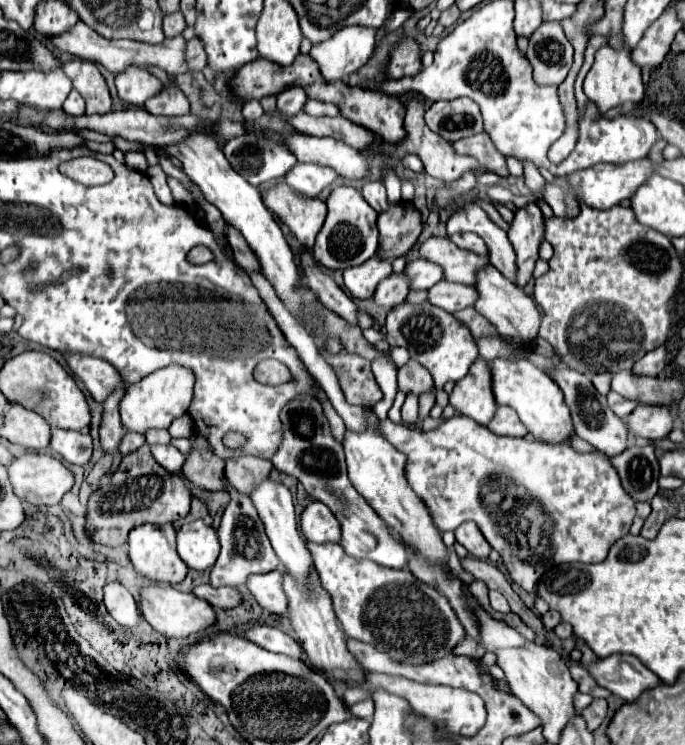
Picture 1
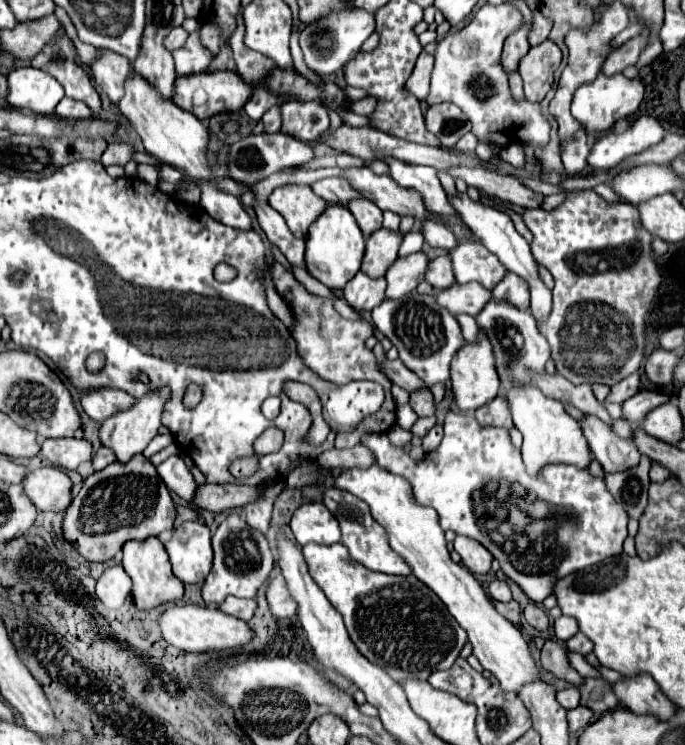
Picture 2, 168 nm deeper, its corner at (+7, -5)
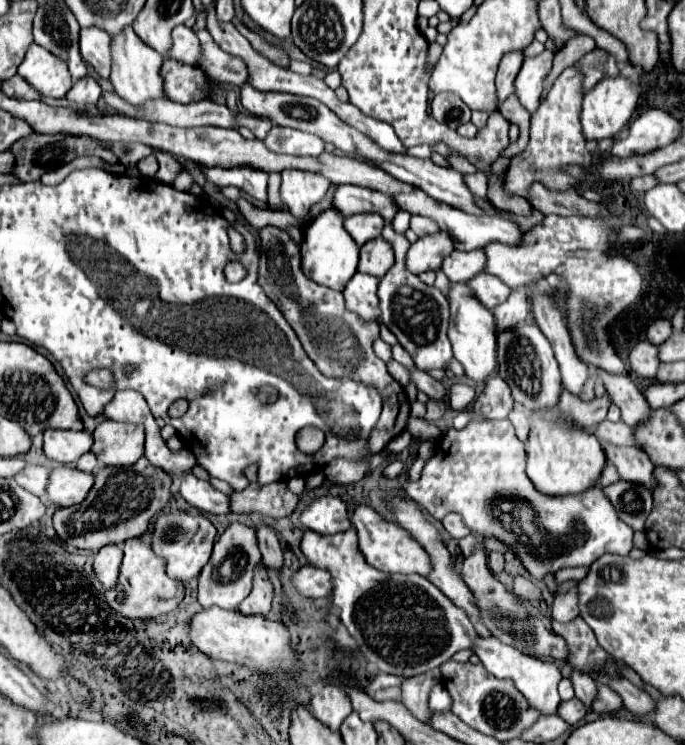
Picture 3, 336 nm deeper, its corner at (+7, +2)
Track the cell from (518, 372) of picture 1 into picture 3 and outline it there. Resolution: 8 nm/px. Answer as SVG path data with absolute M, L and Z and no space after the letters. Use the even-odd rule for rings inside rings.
M545 411L531 417L531 431L525 443L527 449L527 475L533 485L545 495L569 495L583 493L589 485L599 481L605 465L603 449L589 429L571 423L569 417L545 419Z

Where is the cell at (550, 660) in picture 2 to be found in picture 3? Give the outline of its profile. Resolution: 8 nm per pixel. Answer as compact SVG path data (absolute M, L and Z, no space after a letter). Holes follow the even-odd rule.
M573 669L571 681L573 681L573 689L575 689L577 699L581 699L581 701L589 707L591 701L593 701L593 697L595 697L595 693L597 693L597 683L595 683L595 679L593 679L589 673L585 673L585 671Z

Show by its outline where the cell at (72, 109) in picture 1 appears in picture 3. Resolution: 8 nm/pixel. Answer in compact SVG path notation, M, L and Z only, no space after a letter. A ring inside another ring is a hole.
M87 75L73 85L73 89L65 95L65 99L69 99L69 103L77 103L79 107L95 107L99 95L101 95L99 83Z

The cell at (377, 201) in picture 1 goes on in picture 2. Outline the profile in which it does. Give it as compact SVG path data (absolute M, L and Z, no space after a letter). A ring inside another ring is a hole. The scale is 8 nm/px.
M359 198L355 202L349 204L349 210L353 212L355 216L355 222L357 226L361 228L363 236L371 236L375 230L381 228L381 220L383 220L383 212L367 198Z

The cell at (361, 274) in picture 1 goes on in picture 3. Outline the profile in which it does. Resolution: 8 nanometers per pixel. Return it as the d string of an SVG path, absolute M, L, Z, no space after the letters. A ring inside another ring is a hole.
M355 273L343 291L345 305L349 307L349 311L355 311L365 321L377 321L379 319L377 285L379 285L377 277Z

